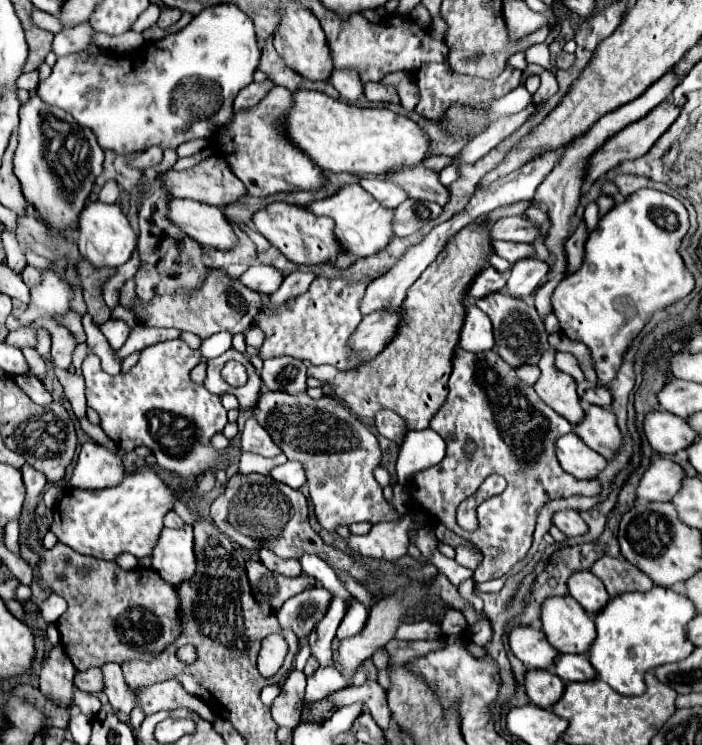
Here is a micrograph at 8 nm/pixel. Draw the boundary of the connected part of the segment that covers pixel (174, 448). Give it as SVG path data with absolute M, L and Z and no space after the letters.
M181 339L157 343L151 347L145 347L141 351L141 357L137 365L133 365L127 373L119 375L107 375L101 369L101 361L95 353L89 353L83 361L83 377L87 385L87 405L93 407L99 413L101 429L117 443L117 447L123 453L133 451L137 445L145 445L153 449L153 455L157 457L159 467L169 469L171 473L179 475L183 479L183 491L189 491L191 485L197 481L199 475L207 471L225 469L225 451L219 451L211 445L211 437L215 433L221 433L227 425L227 411L219 401L219 395L213 395L205 389L205 385L197 385L189 377L189 369L193 369L201 361L201 353L193 351L189 345L185 345Z

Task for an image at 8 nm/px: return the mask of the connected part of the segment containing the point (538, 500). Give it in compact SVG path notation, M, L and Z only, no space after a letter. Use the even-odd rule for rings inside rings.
M455 349L449 395L431 419L431 429L445 439L447 455L441 463L415 475L411 495L433 519L481 547L483 569L473 573L475 583L505 575L527 555L537 511L547 501L571 495L597 495L601 491L599 481L579 481L561 469L555 457L555 439L569 433L573 425L545 405L531 385L517 379L515 369L497 351L469 353ZM467 441L475 443L475 453L471 455L465 453ZM491 473L501 473L507 479L507 489L479 505L479 527L475 531L463 531L455 521L457 505L473 495Z

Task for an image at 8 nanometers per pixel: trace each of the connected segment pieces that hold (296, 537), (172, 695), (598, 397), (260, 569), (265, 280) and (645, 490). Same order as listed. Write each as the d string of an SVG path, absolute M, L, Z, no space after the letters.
M251 473L251 475L233 475L225 487L225 491L211 503L209 511L213 523L219 531L223 531L229 539L239 543L241 547L249 551L257 551L261 547L267 547L275 551L275 555L283 559L299 559L303 553L317 553L325 555L331 565L337 569L347 571L353 575L359 583L365 581L367 569L361 567L357 561L351 559L351 555L341 553L339 549L325 545L321 537L311 529L309 525L309 511L307 511L307 499L301 491L287 487L285 483L277 483L267 475Z
M177 679L163 681L151 685L151 713L157 713L161 709L177 709L177 707L187 707L199 713L199 717L213 721L215 715L213 711L195 695L189 695L183 685L179 685Z
M591 385L589 389L585 389L581 399L585 403L599 405L599 407L609 407L611 405L611 393L609 393L609 389L605 385Z
M247 561L247 575L249 575L249 585L259 603L269 605L271 609L279 609L289 597L299 595L299 591L307 589L309 583L313 581L307 575L299 575L295 579L275 575L263 567L261 561Z
M259 263L259 265L249 267L239 279L241 279L243 285L247 285L249 289L259 291L259 293L265 293L265 295L271 295L271 293L275 293L275 291L281 287L285 275L283 275L283 271L279 271L279 269L273 267L273 265L263 265L263 263Z
M655 459L649 469L643 473L635 495L643 501L671 501L673 495L681 489L685 473L671 459Z

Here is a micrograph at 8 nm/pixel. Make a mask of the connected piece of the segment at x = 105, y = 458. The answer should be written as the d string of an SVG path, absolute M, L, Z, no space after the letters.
M85 443L73 469L73 477L69 479L69 487L75 489L115 487L123 481L123 477L125 467L119 455L109 453L97 443Z

